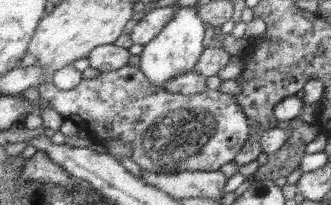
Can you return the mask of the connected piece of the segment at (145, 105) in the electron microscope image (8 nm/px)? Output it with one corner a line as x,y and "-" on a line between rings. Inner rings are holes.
129,64
116,71
101,72
96,78
82,79
75,89
62,90
51,81
42,82
37,89
42,101
65,119
74,121
98,148
102,148
101,140
120,141
131,150
131,159
152,174
220,170
223,165
236,161
237,154
249,140
248,132
252,126
235,96
212,89
196,94
160,90
149,83
140,68

